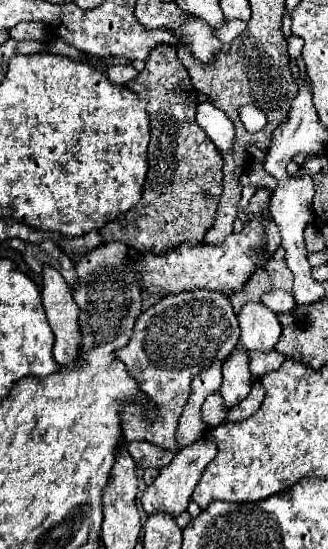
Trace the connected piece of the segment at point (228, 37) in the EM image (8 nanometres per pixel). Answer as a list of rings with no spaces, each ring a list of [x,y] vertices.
[[[224,21],[224,25],[214,33],[222,43],[232,43],[244,29],[246,29],[246,23],[242,21]]]

